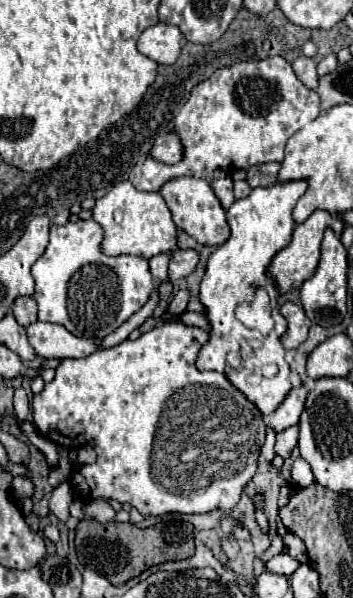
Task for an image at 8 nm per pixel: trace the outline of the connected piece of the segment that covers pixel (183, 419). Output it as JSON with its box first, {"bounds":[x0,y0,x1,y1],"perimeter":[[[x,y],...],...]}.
{"bounds":[31,321,265,515],"perimeter":[[[169,321],[161,327],[155,327],[147,333],[143,333],[137,341],[123,341],[111,349],[103,349],[101,353],[93,353],[89,357],[83,359],[63,359],[55,371],[53,381],[45,383],[43,391],[33,395],[31,407],[33,407],[33,425],[37,429],[37,433],[49,441],[53,441],[55,445],[63,447],[63,449],[79,449],[87,443],[95,445],[97,451],[97,461],[93,465],[83,465],[75,469],[75,477],[69,477],[69,483],[75,489],[75,495],[79,495],[83,501],[87,499],[101,499],[101,501],[121,501],[121,503],[129,503],[131,507],[135,507],[141,515],[167,515],[167,513],[209,513],[215,509],[221,511],[231,511],[241,497],[243,487],[251,481],[251,477],[257,471],[257,457],[259,457],[259,449],[261,443],[265,439],[265,423],[263,417],[259,413],[259,409],[247,401],[247,397],[243,393],[239,393],[221,373],[215,371],[197,371],[195,367],[195,359],[199,353],[199,347],[207,341],[207,331],[197,329],[197,327],[187,327],[179,321]]]}

